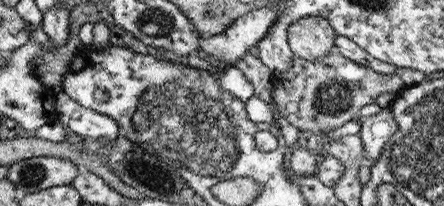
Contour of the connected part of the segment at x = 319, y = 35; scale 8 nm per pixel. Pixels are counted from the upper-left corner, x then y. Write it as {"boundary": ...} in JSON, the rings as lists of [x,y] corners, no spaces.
{"boundary":[[[302,17],[291,24],[287,43],[295,58],[316,62],[335,51],[337,33],[325,17]]]}

